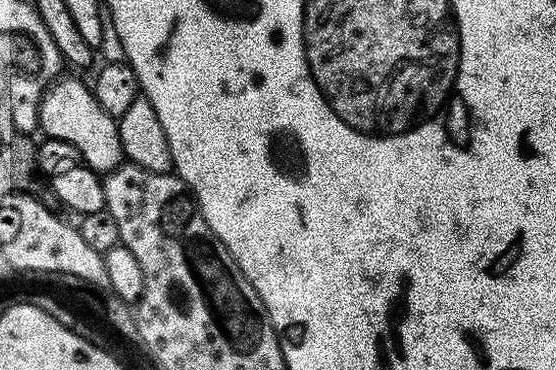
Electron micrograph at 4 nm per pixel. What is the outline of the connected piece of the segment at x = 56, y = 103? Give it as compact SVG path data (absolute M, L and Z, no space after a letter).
M60 75L44 90L39 100L38 127L44 137L71 143L81 154L83 164L97 173L113 172L124 163L118 119L107 113L92 89L75 76Z

